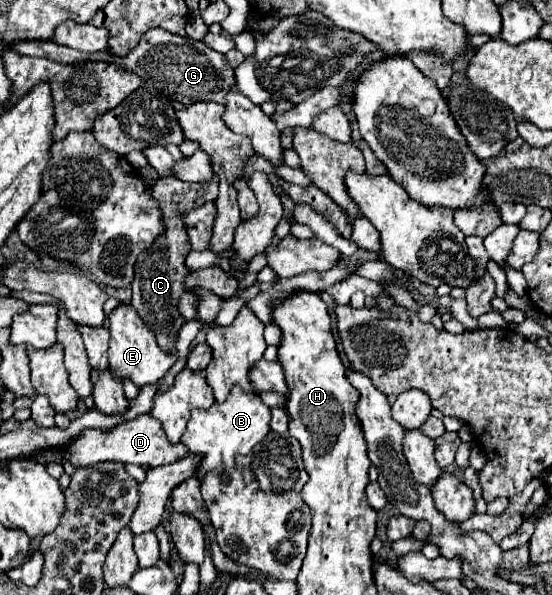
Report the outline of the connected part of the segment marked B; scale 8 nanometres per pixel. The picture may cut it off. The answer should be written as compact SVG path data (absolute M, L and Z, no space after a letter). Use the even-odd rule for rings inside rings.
M237 387L231 391L231 397L227 397L225 403L213 403L211 409L205 411L193 411L181 443L187 447L189 455L201 457L195 479L201 483L203 477L217 467L235 467L235 457L247 455L271 431L269 421L271 409L257 395L245 393Z

